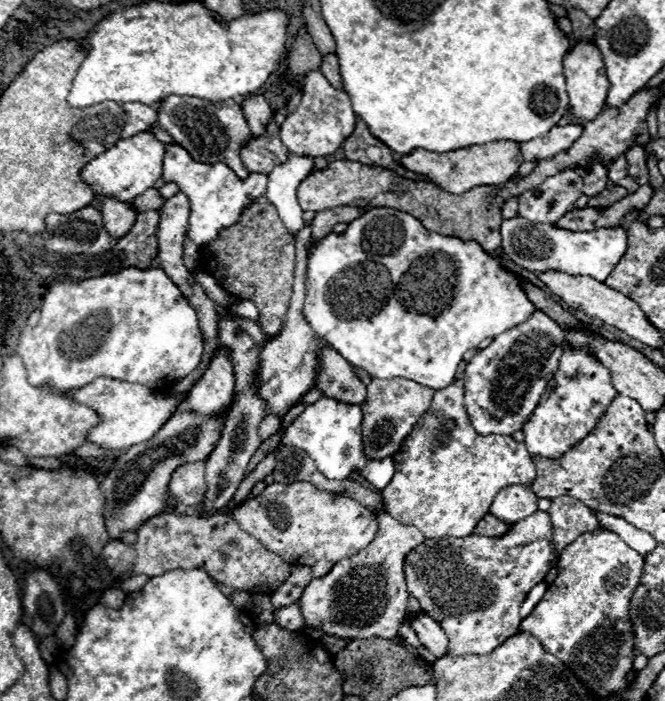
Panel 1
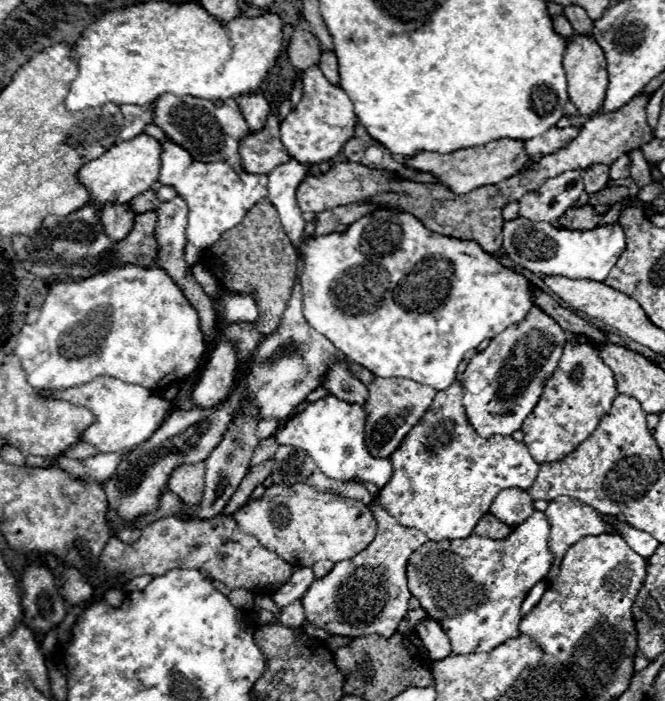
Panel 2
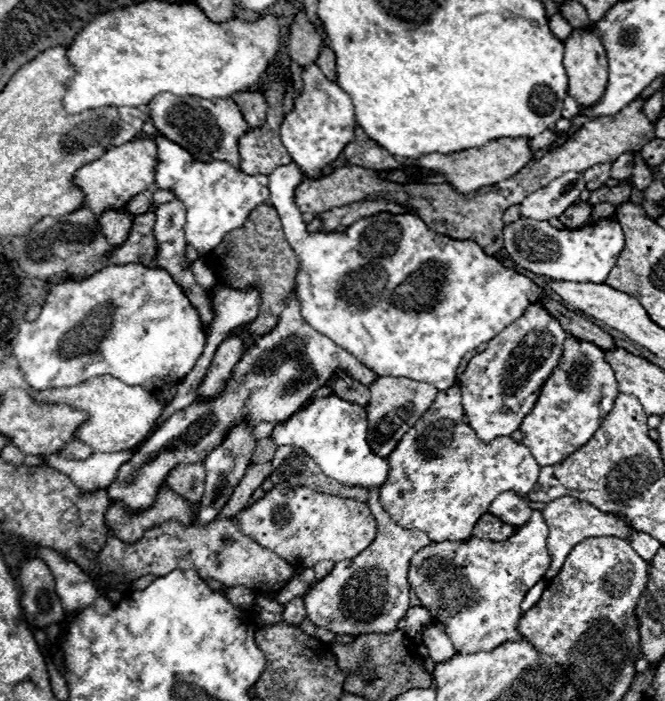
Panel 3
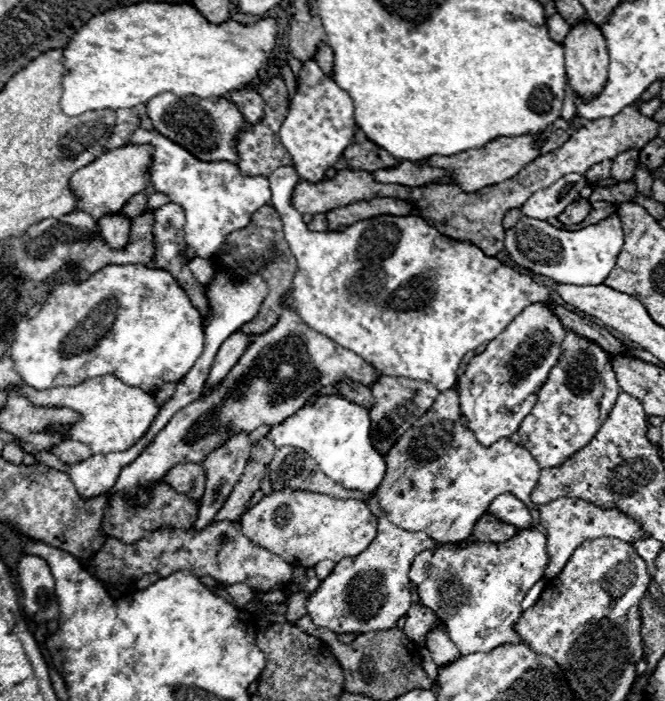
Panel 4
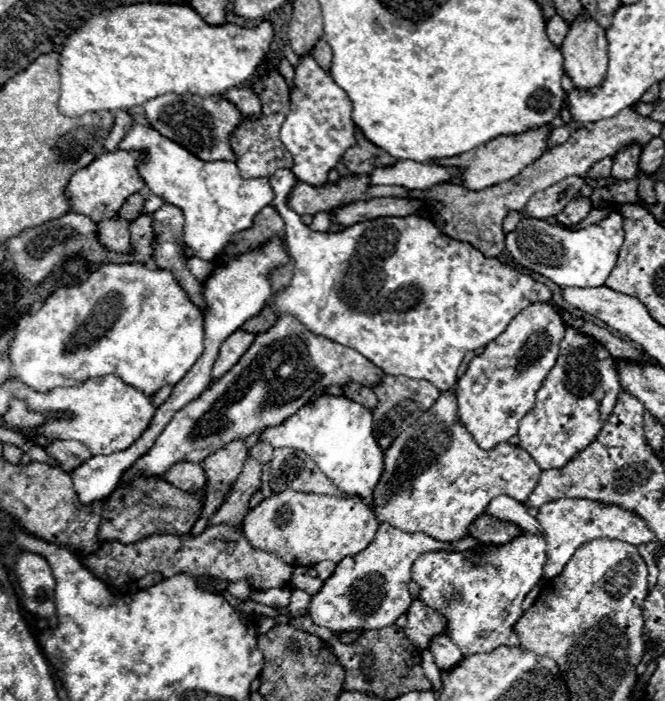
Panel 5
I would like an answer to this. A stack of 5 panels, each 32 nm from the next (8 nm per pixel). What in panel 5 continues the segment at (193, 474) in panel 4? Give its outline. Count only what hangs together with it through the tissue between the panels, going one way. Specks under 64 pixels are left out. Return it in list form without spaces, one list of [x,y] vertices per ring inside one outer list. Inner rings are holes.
[[[178,462],[174,464],[166,474],[164,480],[170,482],[174,488],[178,490],[186,490],[186,492],[200,492],[204,488],[206,476],[200,464],[192,464],[192,462]]]

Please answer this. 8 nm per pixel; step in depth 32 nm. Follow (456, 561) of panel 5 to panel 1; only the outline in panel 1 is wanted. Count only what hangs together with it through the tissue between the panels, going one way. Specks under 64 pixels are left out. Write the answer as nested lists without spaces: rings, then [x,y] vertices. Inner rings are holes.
[[[534,512],[530,518],[516,522],[510,530],[500,538],[476,536],[470,538],[426,538],[418,548],[406,554],[406,588],[410,596],[420,602],[420,608],[430,614],[442,630],[446,630],[450,656],[462,654],[488,654],[496,646],[500,646],[506,638],[518,634],[518,626],[522,622],[518,610],[526,600],[528,592],[544,580],[544,576],[556,566],[558,556],[552,546],[552,522],[548,512]]]

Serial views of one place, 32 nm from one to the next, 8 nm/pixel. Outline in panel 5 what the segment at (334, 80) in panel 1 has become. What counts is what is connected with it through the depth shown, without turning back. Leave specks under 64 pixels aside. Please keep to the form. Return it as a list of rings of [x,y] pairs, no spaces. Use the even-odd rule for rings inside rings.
[[[318,40],[318,42],[316,42],[312,56],[314,56],[314,60],[316,60],[326,72],[330,70],[330,64],[332,64],[332,50],[330,50],[330,46],[328,46],[324,40]]]

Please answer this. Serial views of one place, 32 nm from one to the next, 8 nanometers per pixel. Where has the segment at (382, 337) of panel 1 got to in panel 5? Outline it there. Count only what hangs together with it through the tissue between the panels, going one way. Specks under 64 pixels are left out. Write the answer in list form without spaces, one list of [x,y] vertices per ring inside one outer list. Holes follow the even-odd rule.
[[[292,210],[292,220],[284,220],[286,226],[286,242],[290,248],[292,258],[296,260],[296,268],[294,268],[294,276],[290,286],[278,294],[276,298],[276,306],[278,312],[288,312],[294,314],[308,330],[312,330],[314,334],[326,336],[328,340],[334,340],[342,346],[350,346],[352,350],[358,350],[364,358],[368,358],[370,362],[384,366],[386,374],[390,372],[392,376],[406,376],[406,378],[414,378],[414,380],[428,380],[432,382],[438,390],[450,390],[456,384],[456,372],[458,366],[464,358],[466,352],[476,350],[480,346],[490,344],[496,336],[500,336],[506,326],[512,322],[512,318],[516,314],[520,314],[524,308],[528,308],[534,302],[550,302],[552,292],[548,290],[548,286],[538,284],[534,278],[516,272],[516,269],[508,268],[506,264],[502,264],[496,258],[486,258],[480,250],[474,250],[474,246],[470,246],[468,242],[454,242],[454,238],[444,236],[438,228],[434,228],[432,222],[428,222],[422,216],[404,216],[404,218],[374,218],[374,220],[366,220],[366,222],[358,222],[354,226],[348,226],[344,232],[312,232],[298,214],[294,214]]]

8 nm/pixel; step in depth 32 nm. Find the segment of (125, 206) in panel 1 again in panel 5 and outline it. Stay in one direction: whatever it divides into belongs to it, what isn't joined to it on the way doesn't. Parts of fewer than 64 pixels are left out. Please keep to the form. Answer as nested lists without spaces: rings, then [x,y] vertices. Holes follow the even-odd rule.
[[[114,216],[114,218],[104,218],[98,222],[98,234],[100,242],[114,250],[114,252],[128,252],[130,250],[130,232],[128,232],[130,222]]]

